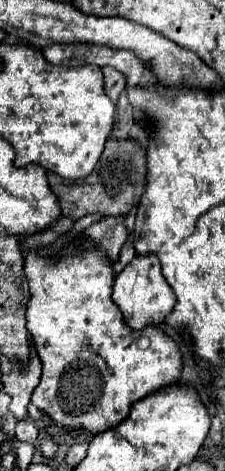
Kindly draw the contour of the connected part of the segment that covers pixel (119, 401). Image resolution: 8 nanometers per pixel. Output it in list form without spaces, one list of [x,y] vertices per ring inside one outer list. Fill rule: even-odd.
[[[31,252],[25,260],[25,272],[31,288],[27,304],[27,330],[33,336],[37,354],[43,362],[43,376],[33,392],[33,404],[47,412],[57,424],[71,428],[73,434],[95,436],[125,420],[129,408],[137,400],[179,380],[183,362],[177,342],[157,326],[133,332],[123,322],[123,314],[111,300],[113,268],[107,260],[103,260],[103,256],[95,256],[95,252],[87,252],[87,256],[69,254],[65,260],[55,262],[51,258],[39,258]]]

